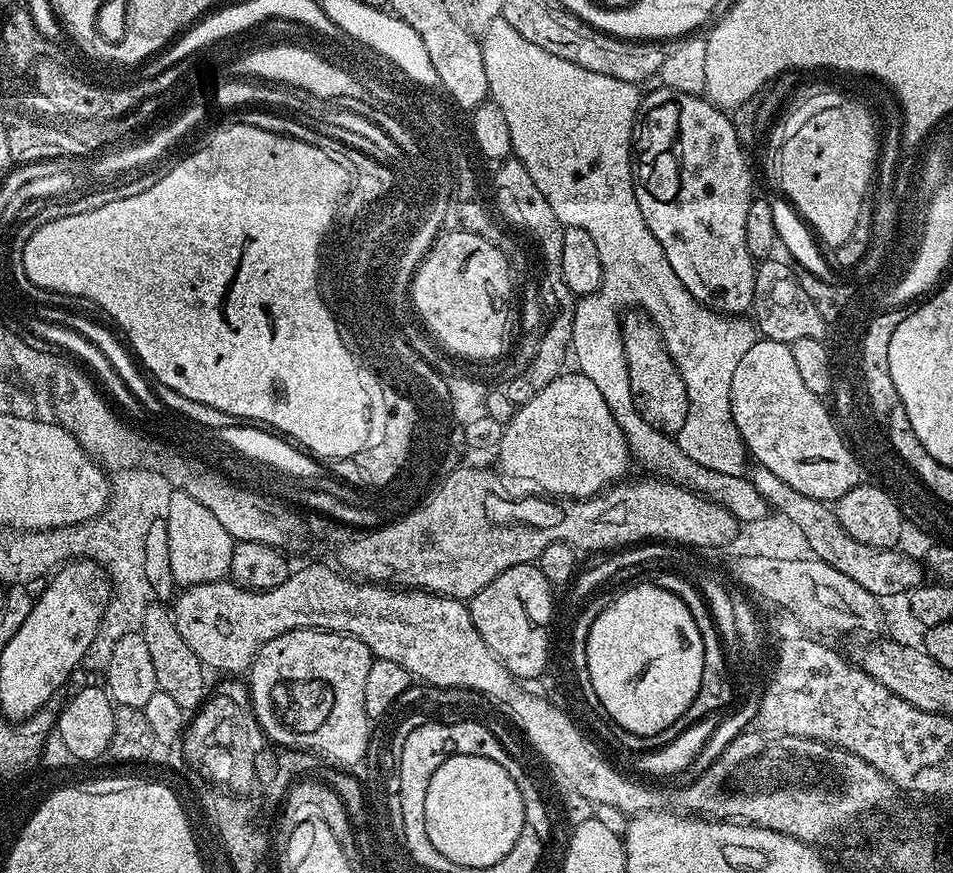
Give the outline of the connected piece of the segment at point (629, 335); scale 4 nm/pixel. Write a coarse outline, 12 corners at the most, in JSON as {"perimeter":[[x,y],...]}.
{"perimeter":[[649,316],[620,333],[636,413],[675,437],[688,391]]}

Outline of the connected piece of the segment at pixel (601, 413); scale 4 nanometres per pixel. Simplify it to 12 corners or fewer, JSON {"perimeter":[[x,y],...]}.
{"perimeter":[[565,371],[517,407],[500,464],[556,498],[629,475],[598,386]]}

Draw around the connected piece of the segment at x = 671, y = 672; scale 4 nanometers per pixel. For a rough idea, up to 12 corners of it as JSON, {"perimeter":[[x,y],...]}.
{"perimeter":[[659,583],[587,625],[598,700],[665,732],[700,689],[700,628]]}

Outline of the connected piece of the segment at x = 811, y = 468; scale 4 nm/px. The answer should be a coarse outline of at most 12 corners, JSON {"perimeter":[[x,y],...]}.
{"perimeter":[[757,339],[734,370],[751,459],[815,500],[861,483],[829,405],[789,345]]}

